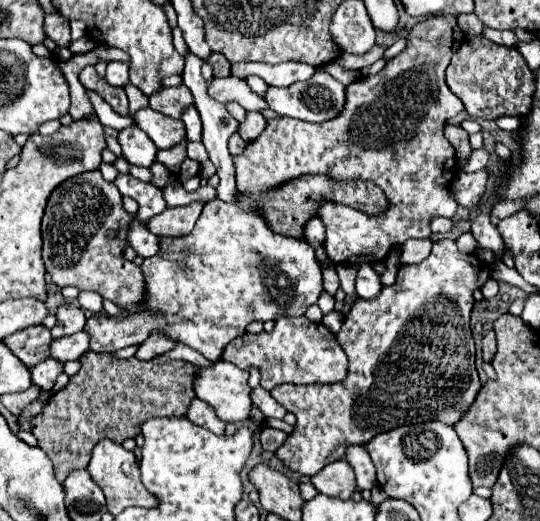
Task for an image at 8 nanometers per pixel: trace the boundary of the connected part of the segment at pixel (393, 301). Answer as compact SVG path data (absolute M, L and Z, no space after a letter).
M440 240L434 244L432 248L432 254L420 262L420 264L404 264L398 272L398 278L392 286L386 286L382 288L380 296L374 298L374 300L364 300L364 298L356 298L352 302L352 308L350 312L344 316L344 324L340 328L340 332L336 334L336 340L338 344L342 346L342 350L346 352L348 356L348 378L340 384L306 384L306 386L294 386L294 384L282 384L278 388L274 388L270 394L272 398L282 404L288 412L296 414L298 422L294 426L294 432L286 438L286 442L276 450L276 456L294 472L300 472L300 474L306 474L306 476L314 476L318 470L322 470L326 464L338 460L338 458L344 458L344 450L350 446L350 444L366 444L370 442L376 434L380 432L386 432L386 430L392 430L392 428L398 428L398 426L406 426L406 424L420 424L420 422L428 422L428 420L442 420L446 424L456 424L464 412L470 408L470 404L474 402L478 390L480 390L480 380L478 380L478 372L476 372L476 364L474 364L474 338L472 338L472 332L470 332L470 312L472 312L472 306L474 306L474 290L482 288L488 280L488 266L476 258L474 254L462 254L454 240Z

